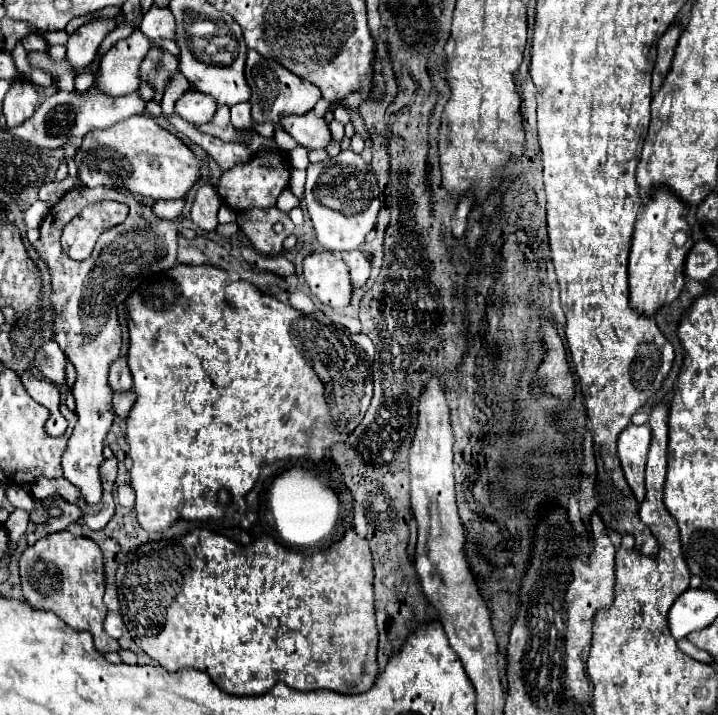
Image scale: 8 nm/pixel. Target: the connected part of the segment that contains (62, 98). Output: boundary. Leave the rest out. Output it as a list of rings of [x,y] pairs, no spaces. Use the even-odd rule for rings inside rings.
[[[96,83],[88,87],[86,91],[64,93],[60,89],[58,93],[42,101],[36,113],[28,121],[24,121],[24,125],[10,129],[10,133],[42,149],[60,149],[72,137],[84,137],[92,129],[108,129],[120,123],[122,119],[128,119],[136,113],[144,113],[144,107],[146,107],[146,101],[142,101],[138,93],[130,93],[124,97],[104,97],[102,93],[96,93]]]

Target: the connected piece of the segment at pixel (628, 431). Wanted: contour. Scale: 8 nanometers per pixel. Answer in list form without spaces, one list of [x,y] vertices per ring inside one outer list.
[[[628,425],[618,437],[618,457],[630,487],[644,499],[644,469],[652,441],[648,425]]]

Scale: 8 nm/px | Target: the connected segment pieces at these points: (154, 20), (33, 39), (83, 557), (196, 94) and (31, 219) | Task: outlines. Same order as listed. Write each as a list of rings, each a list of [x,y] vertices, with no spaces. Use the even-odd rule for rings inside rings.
[[[152,5],[152,9],[144,15],[140,31],[148,35],[152,41],[154,39],[174,39],[174,17],[170,9],[160,9]]]
[[[30,33],[30,35],[26,35],[24,39],[22,39],[22,45],[24,45],[24,49],[26,49],[26,53],[30,53],[30,51],[48,51],[48,43],[46,43],[46,39],[42,37],[42,35],[38,35],[38,33]]]
[[[68,529],[38,539],[20,557],[20,579],[24,599],[32,607],[54,611],[72,629],[92,631],[94,645],[102,655],[120,651],[118,641],[108,637],[102,629],[106,617],[106,605],[102,601],[104,563],[102,551],[92,539],[78,537]]]
[[[186,91],[178,103],[176,103],[176,113],[186,119],[192,125],[204,125],[210,123],[214,113],[216,113],[216,101],[212,97],[200,93],[200,91]]]
[[[36,201],[36,203],[32,203],[28,207],[28,211],[24,213],[24,217],[22,217],[24,225],[26,227],[40,227],[40,223],[46,217],[48,209],[50,209],[50,203],[48,201]]]

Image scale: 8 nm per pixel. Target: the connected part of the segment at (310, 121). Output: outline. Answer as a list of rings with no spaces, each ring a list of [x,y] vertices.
[[[314,113],[282,117],[280,125],[296,139],[298,145],[306,149],[326,149],[332,141],[326,121],[322,117],[316,117]]]

